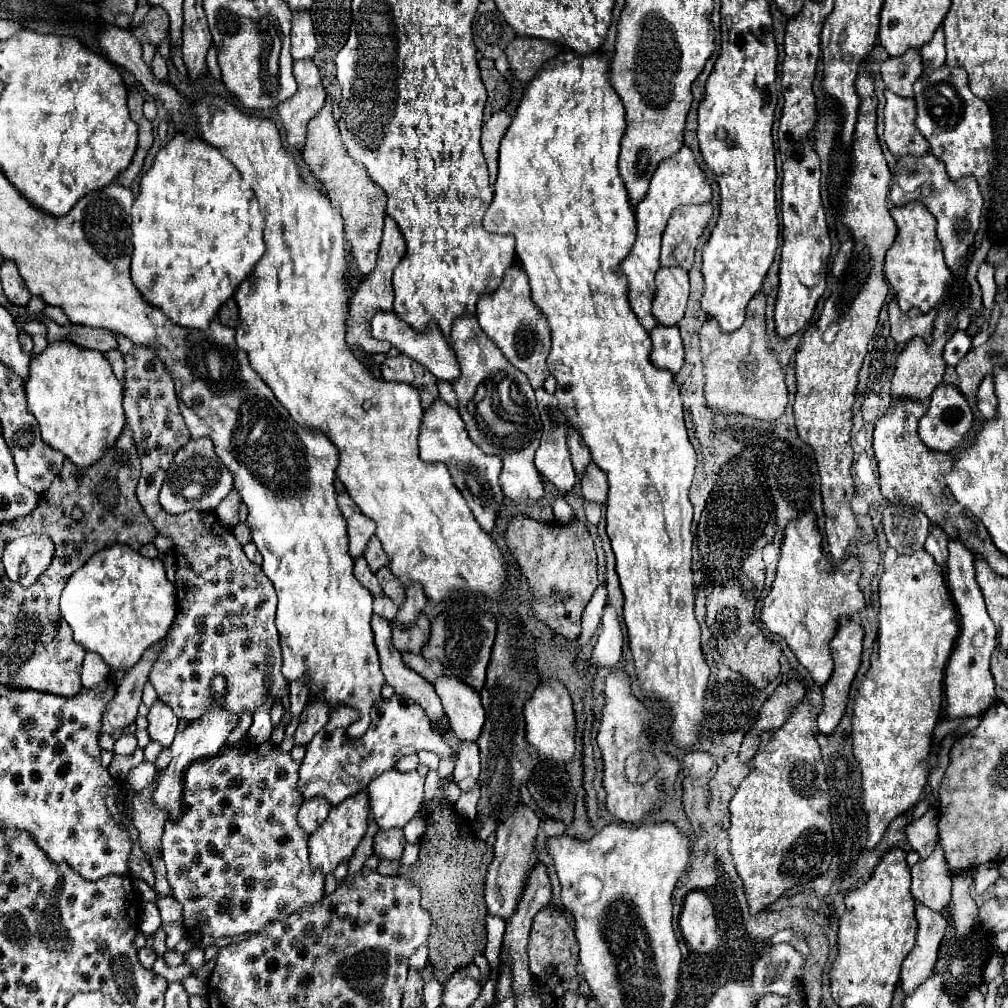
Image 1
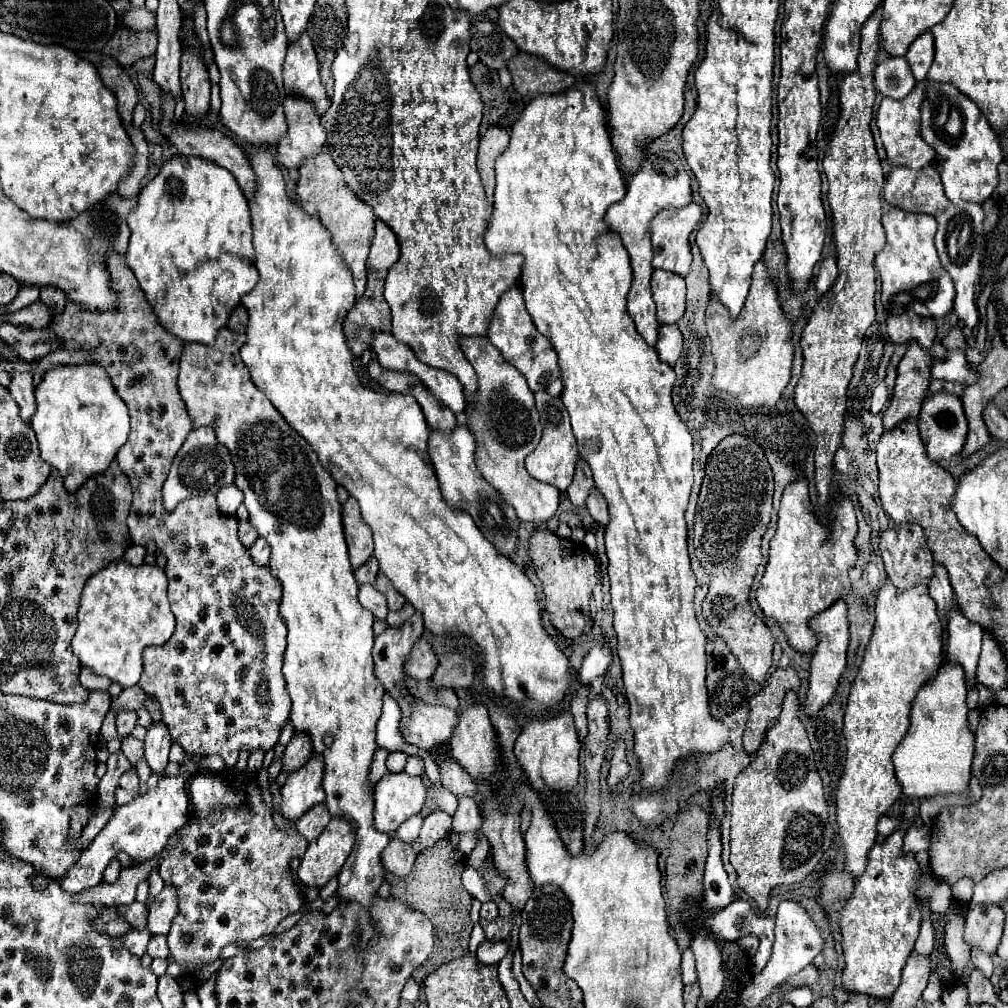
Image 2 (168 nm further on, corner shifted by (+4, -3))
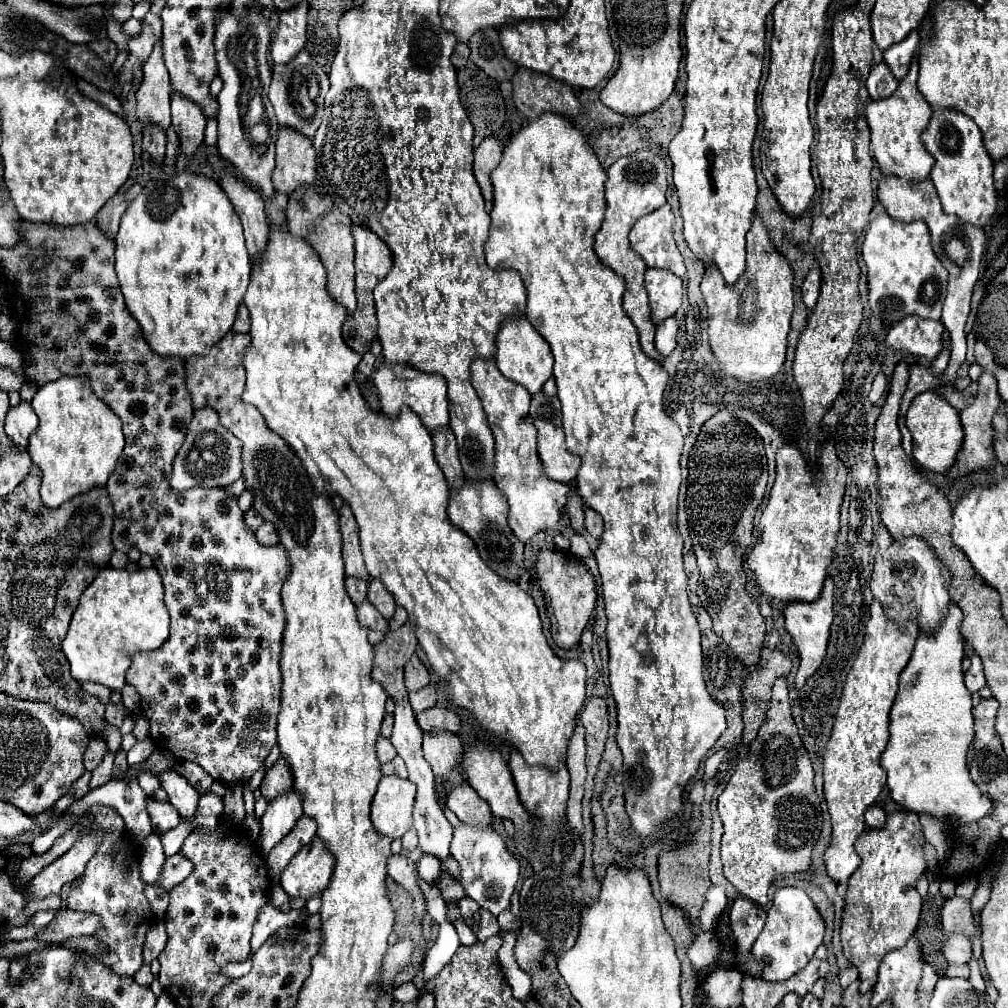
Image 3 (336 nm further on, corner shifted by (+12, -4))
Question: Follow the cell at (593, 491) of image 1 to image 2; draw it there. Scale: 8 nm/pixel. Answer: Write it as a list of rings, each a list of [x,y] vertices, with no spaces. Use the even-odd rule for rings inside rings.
[[[597,488],[591,490],[591,496],[587,500],[587,510],[591,514],[591,518],[599,524],[599,526],[607,526],[609,522],[609,512],[607,512],[607,502],[603,500],[601,492]]]

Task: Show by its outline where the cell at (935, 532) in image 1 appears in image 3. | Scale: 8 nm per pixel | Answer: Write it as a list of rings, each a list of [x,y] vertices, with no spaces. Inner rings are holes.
[[[951,603],[943,625],[935,633],[919,635],[911,661],[899,677],[899,693],[891,709],[891,737],[881,757],[891,797],[909,811],[939,817],[947,827],[979,821],[991,809],[991,801],[977,789],[967,769],[973,715],[971,693],[963,685],[961,671],[961,619],[961,609]]]

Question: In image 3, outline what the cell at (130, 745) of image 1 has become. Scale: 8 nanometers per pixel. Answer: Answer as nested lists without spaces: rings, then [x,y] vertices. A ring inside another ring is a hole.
[[[145,739],[145,741],[137,741],[129,751],[127,751],[127,763],[129,765],[137,765],[137,763],[143,763],[145,759],[149,759],[149,755],[153,753],[155,745],[151,739]]]

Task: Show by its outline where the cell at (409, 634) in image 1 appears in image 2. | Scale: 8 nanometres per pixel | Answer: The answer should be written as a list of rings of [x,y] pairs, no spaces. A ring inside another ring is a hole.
[[[421,638],[415,644],[415,648],[411,650],[411,658],[405,664],[405,672],[415,680],[425,682],[425,680],[433,678],[435,668],[437,668],[437,658],[435,658],[435,654],[431,650],[431,644]]]

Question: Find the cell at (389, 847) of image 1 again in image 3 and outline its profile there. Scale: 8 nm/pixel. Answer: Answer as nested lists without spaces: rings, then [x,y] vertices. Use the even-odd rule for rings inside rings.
[[[391,855],[387,859],[387,875],[403,885],[413,897],[415,897],[415,913],[417,913],[417,921],[423,919],[423,895],[421,895],[421,889],[419,889],[419,883],[415,879],[415,873],[413,873],[413,861],[403,857],[403,855]]]

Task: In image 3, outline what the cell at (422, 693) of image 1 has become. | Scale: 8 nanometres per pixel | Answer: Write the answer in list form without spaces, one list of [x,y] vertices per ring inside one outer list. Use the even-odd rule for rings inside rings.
[[[433,729],[423,733],[423,757],[429,761],[433,773],[445,779],[445,789],[451,789],[451,785],[465,781],[463,775],[457,773],[461,753],[461,741],[451,731]]]

